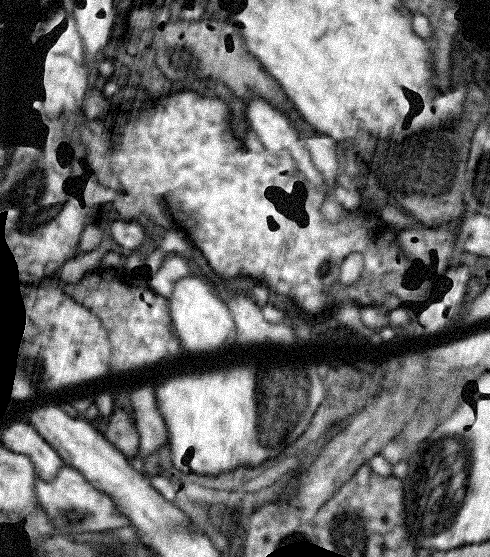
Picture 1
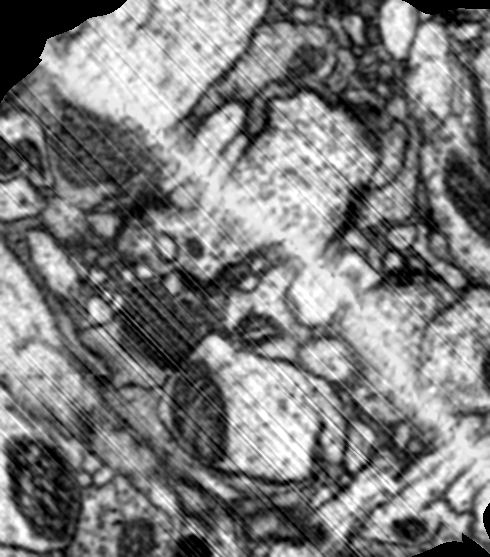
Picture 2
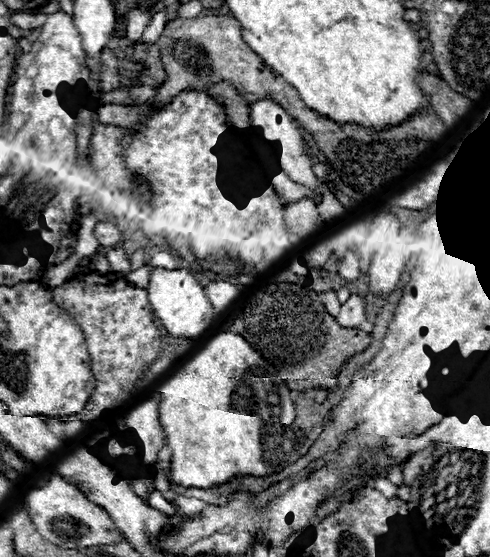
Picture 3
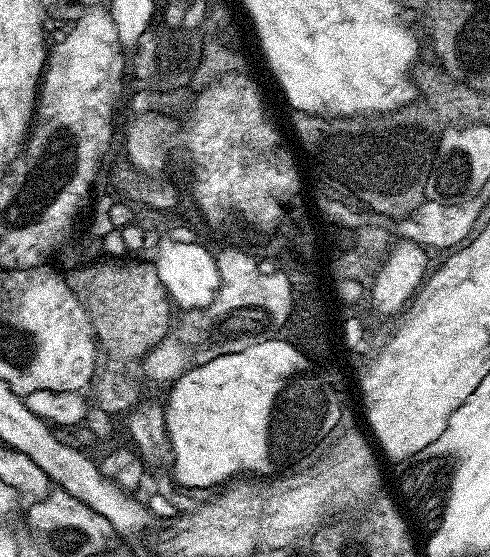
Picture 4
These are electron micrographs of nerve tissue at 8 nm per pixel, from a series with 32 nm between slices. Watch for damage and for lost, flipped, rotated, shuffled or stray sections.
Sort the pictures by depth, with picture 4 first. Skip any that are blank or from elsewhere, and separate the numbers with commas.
4, 3, 2, 1

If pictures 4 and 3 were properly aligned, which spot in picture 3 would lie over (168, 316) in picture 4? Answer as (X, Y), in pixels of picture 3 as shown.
(158, 340)

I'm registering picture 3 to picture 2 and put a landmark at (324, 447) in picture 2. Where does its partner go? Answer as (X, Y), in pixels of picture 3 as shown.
(158, 452)

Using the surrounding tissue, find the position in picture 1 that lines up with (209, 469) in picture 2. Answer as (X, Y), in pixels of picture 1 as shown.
(274, 458)

